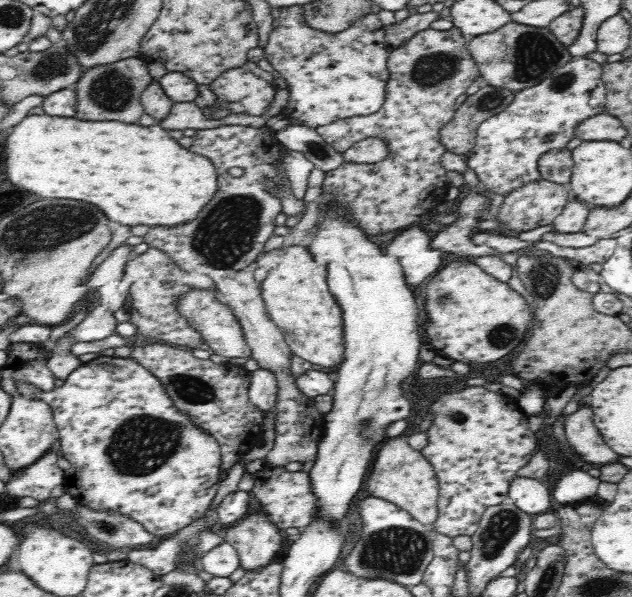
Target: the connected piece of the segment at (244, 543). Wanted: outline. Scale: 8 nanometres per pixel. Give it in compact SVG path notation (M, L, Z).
M253 501L249 511L225 532L225 541L236 548L240 566L247 571L265 566L284 549L284 531L280 531L257 501Z

